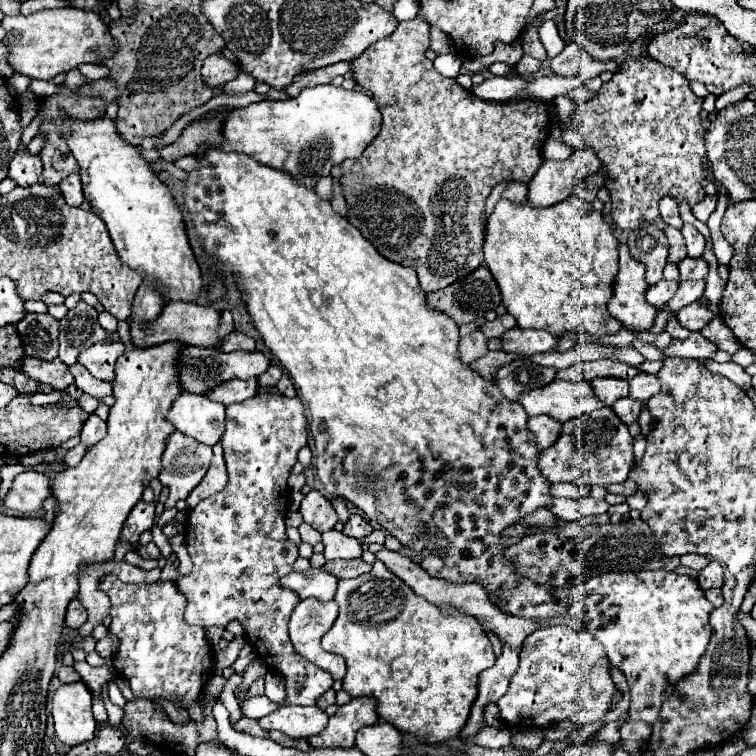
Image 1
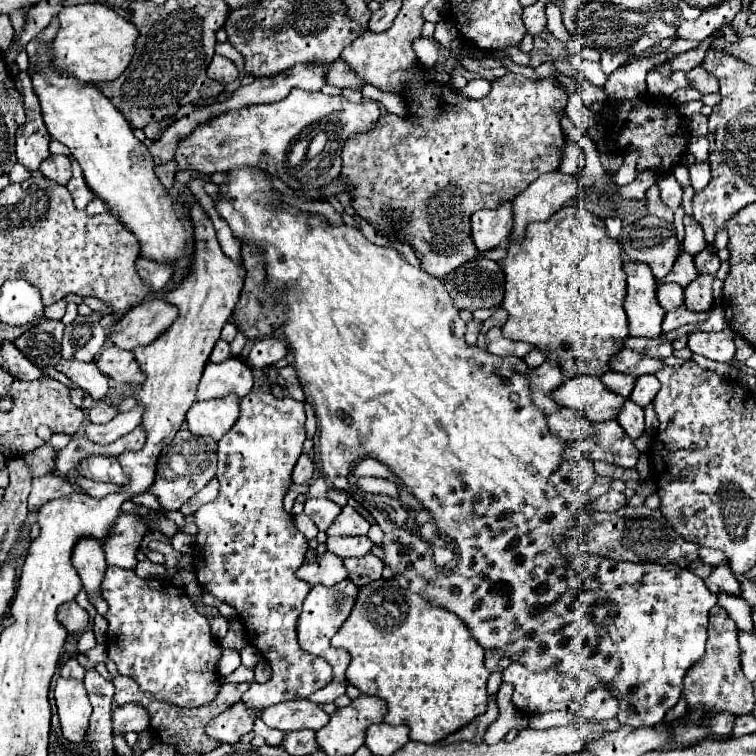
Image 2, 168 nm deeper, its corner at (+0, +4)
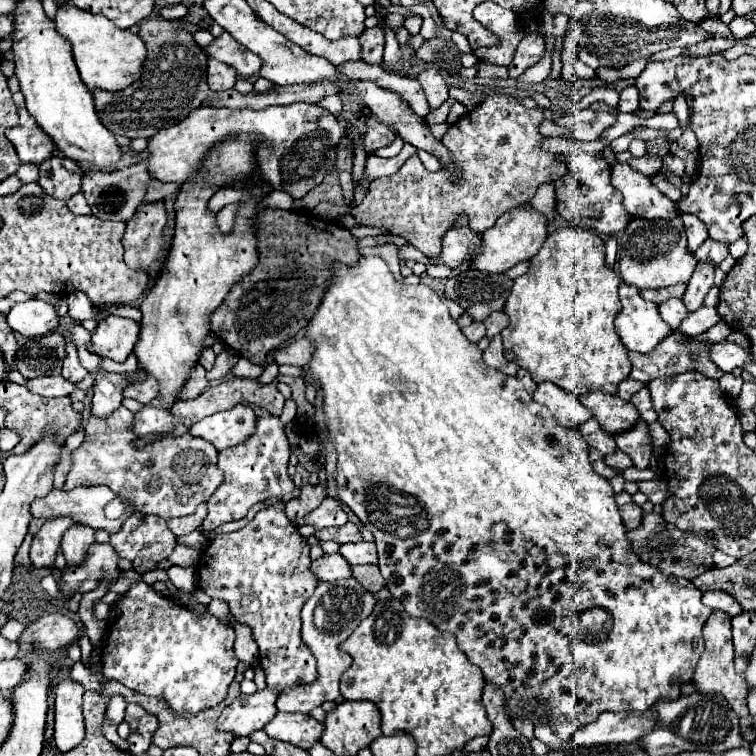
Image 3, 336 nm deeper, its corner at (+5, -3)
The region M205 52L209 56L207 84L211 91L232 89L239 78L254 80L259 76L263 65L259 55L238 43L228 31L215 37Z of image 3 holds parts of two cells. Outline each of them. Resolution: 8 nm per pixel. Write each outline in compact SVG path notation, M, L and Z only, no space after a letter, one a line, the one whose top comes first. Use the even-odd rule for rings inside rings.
M224 31L219 37L215 37L212 45L205 50L209 58L218 59L229 67L236 69L239 78L254 80L259 76L263 62L256 53L246 49Z
M209 58L207 62L207 84L211 91L226 91L234 88L239 79L236 69L218 59Z

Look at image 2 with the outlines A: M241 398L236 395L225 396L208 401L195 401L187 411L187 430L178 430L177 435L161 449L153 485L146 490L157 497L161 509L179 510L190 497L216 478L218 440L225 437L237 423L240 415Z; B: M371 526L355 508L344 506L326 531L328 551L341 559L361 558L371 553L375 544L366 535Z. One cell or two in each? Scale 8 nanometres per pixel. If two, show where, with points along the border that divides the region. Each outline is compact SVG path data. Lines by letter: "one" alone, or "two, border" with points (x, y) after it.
A: two, border (187, 429), (197, 435), (208, 435), (216, 441)
B: two, border (365, 535), (346, 535), (327, 537)

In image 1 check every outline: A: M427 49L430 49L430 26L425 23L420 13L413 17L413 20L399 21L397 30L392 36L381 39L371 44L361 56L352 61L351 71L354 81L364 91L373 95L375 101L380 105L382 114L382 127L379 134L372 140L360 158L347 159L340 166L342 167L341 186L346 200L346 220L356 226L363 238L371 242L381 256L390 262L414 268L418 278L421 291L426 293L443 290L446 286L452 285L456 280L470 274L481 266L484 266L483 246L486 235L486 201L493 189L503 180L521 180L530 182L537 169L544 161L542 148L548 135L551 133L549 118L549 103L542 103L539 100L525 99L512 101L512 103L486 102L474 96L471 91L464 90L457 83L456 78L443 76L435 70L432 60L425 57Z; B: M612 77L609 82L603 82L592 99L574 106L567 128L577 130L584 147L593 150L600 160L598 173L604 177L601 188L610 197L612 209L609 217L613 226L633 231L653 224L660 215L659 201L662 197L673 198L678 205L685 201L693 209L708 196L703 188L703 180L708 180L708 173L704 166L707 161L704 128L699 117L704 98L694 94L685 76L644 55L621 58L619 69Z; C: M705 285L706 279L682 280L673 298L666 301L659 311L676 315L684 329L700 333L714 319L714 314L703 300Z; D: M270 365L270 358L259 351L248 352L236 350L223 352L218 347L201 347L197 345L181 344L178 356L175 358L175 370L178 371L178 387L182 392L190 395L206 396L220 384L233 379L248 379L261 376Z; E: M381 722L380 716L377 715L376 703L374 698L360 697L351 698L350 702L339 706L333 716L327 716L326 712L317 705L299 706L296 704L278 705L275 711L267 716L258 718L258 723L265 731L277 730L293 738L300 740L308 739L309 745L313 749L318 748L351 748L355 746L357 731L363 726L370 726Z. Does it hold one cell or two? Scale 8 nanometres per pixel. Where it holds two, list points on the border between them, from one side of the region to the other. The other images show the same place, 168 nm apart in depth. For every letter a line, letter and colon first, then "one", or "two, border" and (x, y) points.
A: one
B: one
C: two, border (702, 300), (697, 299), (688, 303), (676, 314)
D: one
E: two, border (329, 717), (324, 727), (318, 733), (307, 738)

